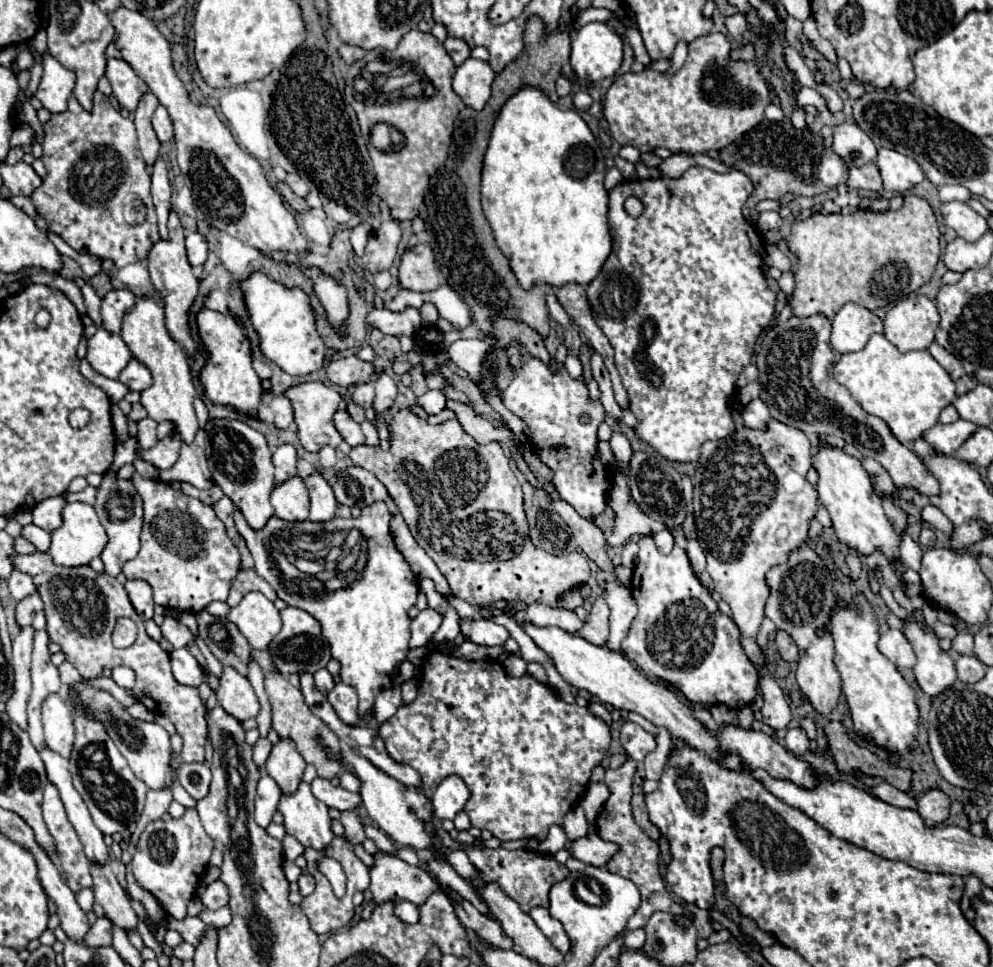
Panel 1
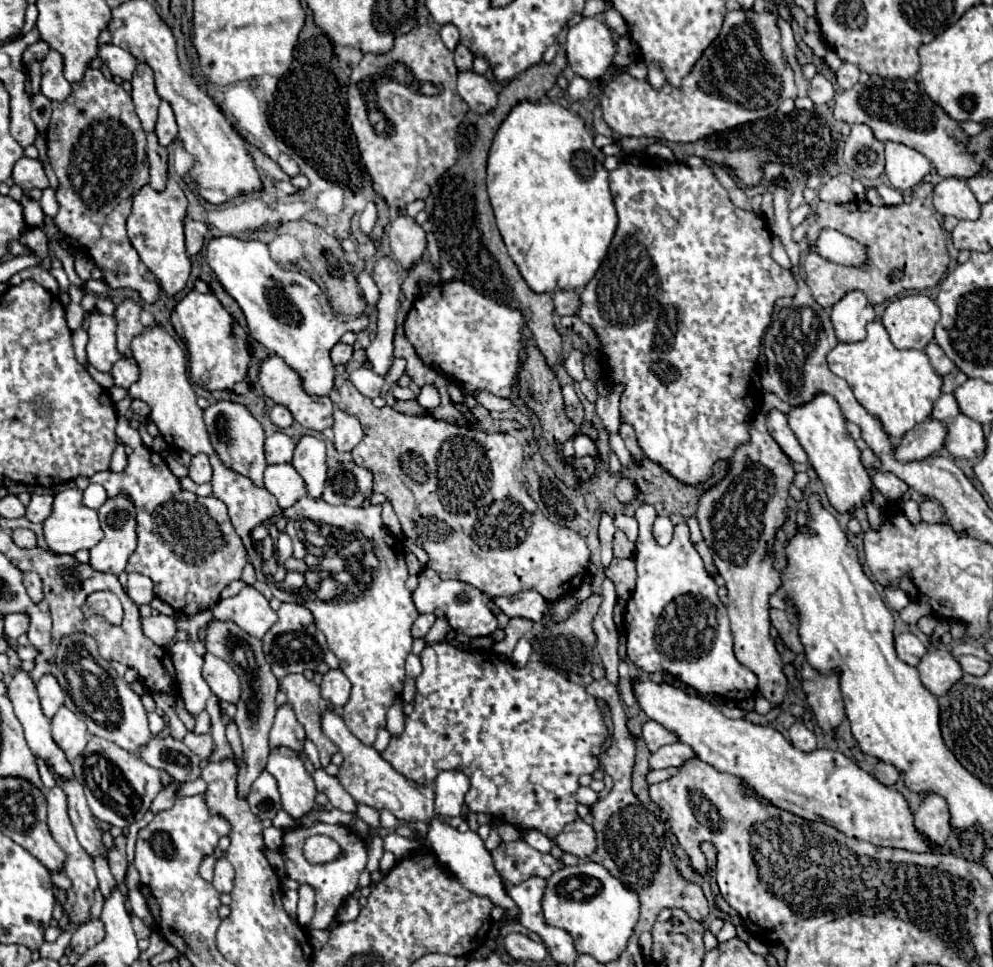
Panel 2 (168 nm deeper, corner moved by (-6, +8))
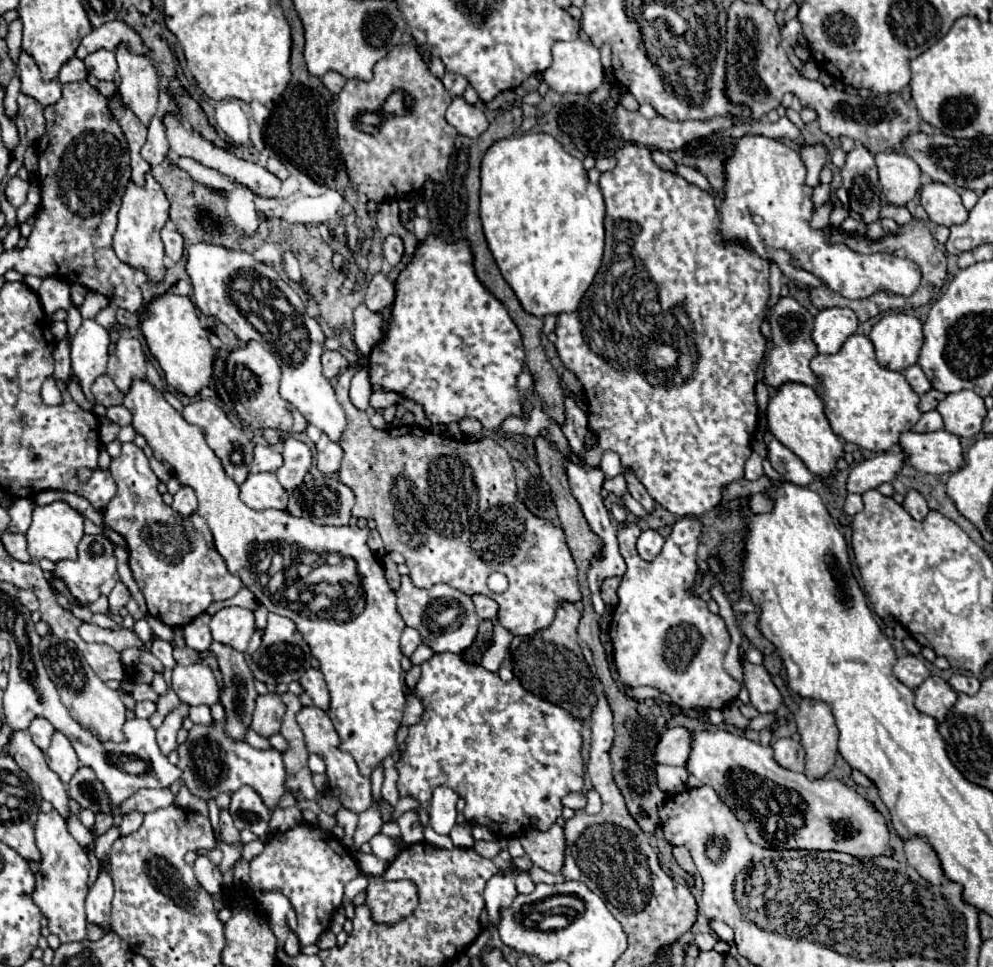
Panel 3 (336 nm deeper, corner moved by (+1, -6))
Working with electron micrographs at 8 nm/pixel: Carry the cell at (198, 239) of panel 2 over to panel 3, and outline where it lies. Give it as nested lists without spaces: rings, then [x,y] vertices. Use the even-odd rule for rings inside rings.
[[[163,227],[161,229],[161,241],[163,241],[163,247],[165,247],[165,255],[171,261],[179,261],[183,257],[183,237],[177,229]]]

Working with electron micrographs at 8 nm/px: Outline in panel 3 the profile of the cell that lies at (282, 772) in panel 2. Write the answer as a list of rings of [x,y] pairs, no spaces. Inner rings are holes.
[[[215,721],[211,725],[193,725],[185,743],[177,747],[177,767],[181,769],[181,781],[191,791],[191,795],[209,801],[221,793],[233,793],[243,785],[255,789],[269,809],[275,809],[279,797],[285,793],[285,767],[281,753],[277,749],[255,749],[245,741],[229,739],[225,731],[225,721]]]

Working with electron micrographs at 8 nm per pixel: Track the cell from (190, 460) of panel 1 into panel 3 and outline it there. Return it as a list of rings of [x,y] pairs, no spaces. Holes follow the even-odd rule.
[[[181,487],[175,495],[173,495],[173,503],[171,503],[171,509],[177,511],[179,515],[187,517],[187,515],[193,515],[197,511],[199,503],[197,503],[197,495],[191,487]]]

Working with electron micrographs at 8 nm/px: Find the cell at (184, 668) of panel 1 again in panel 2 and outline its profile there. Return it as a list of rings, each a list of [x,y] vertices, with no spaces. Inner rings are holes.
[[[188,643],[172,645],[170,657],[176,669],[184,705],[192,715],[198,715],[206,707],[206,701],[212,693],[208,689],[208,683],[204,681],[204,675],[200,673],[200,669],[204,667],[204,659]]]

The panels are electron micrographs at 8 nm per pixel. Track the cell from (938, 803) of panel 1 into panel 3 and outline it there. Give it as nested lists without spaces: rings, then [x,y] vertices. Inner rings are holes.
[[[919,837],[909,839],[905,843],[905,857],[907,857],[907,865],[913,867],[929,883],[941,885],[945,881],[939,859],[925,839],[919,839]]]

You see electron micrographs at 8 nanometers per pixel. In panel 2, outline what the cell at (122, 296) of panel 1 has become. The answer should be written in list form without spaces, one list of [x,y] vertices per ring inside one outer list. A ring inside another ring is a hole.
[[[126,297],[122,303],[118,303],[116,311],[114,311],[114,319],[118,321],[118,329],[116,329],[118,351],[124,353],[126,357],[130,357],[132,337],[136,337],[138,333],[144,331],[144,325],[140,323],[140,311],[142,311],[142,307],[130,297]]]

